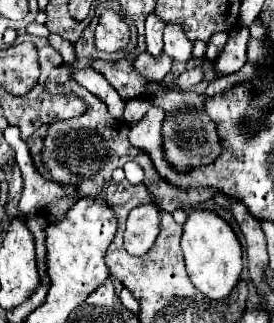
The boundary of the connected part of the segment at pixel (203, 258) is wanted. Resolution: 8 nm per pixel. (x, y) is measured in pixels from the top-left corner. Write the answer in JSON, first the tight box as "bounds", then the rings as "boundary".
{"bounds":[181,208,243,300],"boundary":[[[195,208],[193,212],[189,212],[187,222],[183,224],[181,250],[185,256],[187,274],[193,286],[207,298],[213,298],[213,300],[227,298],[233,286],[237,284],[241,276],[241,268],[243,268],[241,242],[235,236],[233,228],[215,210]]]}

